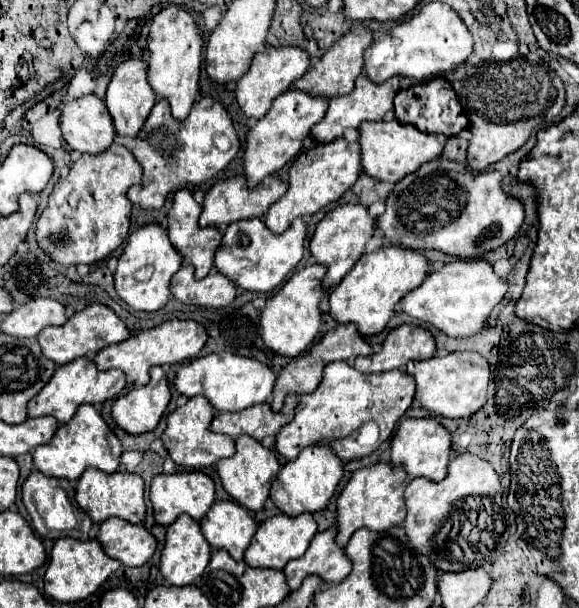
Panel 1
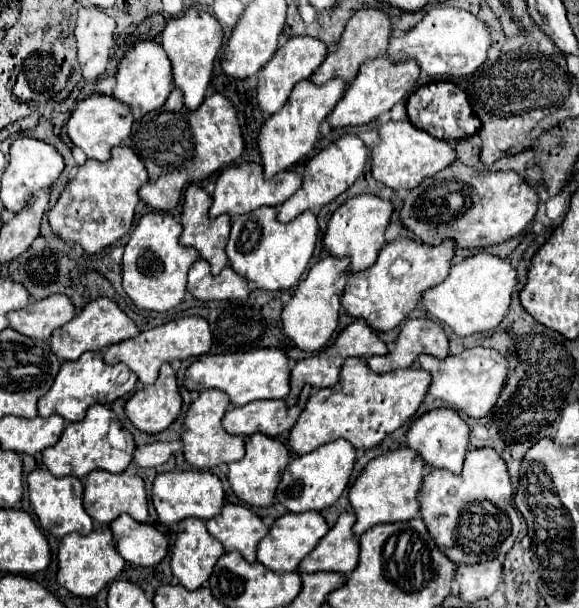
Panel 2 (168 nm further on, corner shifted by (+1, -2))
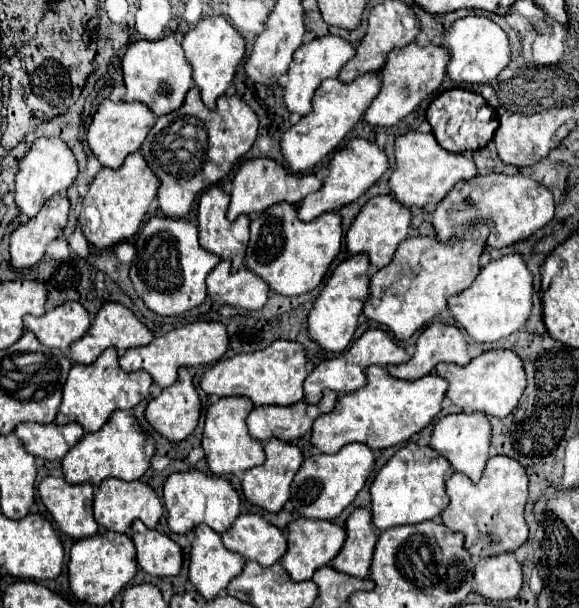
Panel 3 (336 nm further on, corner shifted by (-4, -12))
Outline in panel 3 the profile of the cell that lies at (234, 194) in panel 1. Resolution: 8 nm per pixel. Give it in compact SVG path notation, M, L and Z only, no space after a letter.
M253 158L253 160L243 162L235 172L227 218L235 220L239 214L251 216L253 212L263 212L269 206L281 204L281 202L289 202L289 204L297 206L307 194L311 194L311 192L315 192L319 188L321 188L321 180L317 180L313 174L293 176L293 174L285 172L285 168L281 164L277 164L277 162L269 160L269 158Z

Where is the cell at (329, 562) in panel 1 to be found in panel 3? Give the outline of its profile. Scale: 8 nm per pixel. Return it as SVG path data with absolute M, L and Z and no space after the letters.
M357 508L347 518L345 530L347 530L345 544L341 552L331 560L331 568L355 578L367 578L373 548L377 542L377 534L371 528L371 512L365 508Z

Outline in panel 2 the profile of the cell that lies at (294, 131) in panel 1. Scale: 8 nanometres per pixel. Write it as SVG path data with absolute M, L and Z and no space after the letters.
M340 78L328 80L322 86L316 86L310 80L302 80L294 86L286 106L272 114L260 134L258 134L258 146L260 146L260 154L262 154L262 164L264 164L264 176L272 178L282 170L290 170L296 162L304 160L312 148L316 146L318 138L320 138L320 124L324 122L324 118L328 118L328 114L332 112L332 108L338 104L338 100L344 96L346 90L346 82Z

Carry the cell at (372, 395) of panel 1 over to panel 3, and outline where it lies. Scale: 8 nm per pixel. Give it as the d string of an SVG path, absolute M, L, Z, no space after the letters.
M369 366L365 370L367 384L355 392L337 398L331 412L321 414L313 422L311 444L321 454L337 454L345 444L361 442L371 450L381 450L405 442L419 430L423 430L441 410L441 400L445 396L445 380L431 372L419 380L397 380L387 374L381 366Z

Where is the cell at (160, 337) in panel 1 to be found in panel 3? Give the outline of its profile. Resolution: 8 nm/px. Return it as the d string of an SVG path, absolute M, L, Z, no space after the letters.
M193 322L187 324L183 328L177 328L165 336L159 336L155 340L149 342L149 346L139 346L139 348L131 348L127 350L121 358L119 358L119 366L125 372L137 372L137 370L145 370L151 374L153 382L161 388L167 388L175 382L175 374L181 366L205 366L205 364L213 364L217 362L225 350L227 350L229 338L225 332L225 326L221 322Z

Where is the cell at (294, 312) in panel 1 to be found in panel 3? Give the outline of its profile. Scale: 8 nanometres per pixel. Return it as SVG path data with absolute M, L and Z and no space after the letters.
M357 254L357 256L343 260L331 272L329 280L325 282L321 294L315 300L315 306L311 308L307 316L307 334L325 352L339 354L349 346L357 330L357 318L361 314L361 308L367 296L367 286L369 286L369 262L365 254Z

